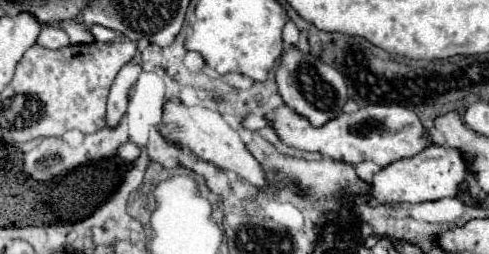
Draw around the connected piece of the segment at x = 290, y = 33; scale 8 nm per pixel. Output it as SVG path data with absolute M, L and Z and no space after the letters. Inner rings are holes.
M289 19L287 23L285 23L285 27L283 27L283 41L287 43L287 45L297 45L299 43L299 29L295 27L295 23Z

